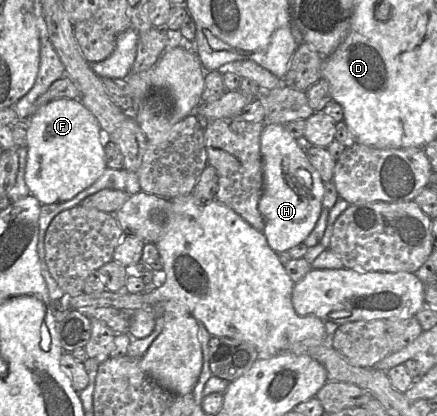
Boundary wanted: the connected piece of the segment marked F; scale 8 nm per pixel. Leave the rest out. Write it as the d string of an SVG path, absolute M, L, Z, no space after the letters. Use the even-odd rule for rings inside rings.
M58 99L29 117L25 183L41 205L67 202L92 186L107 169L106 137L80 100Z

